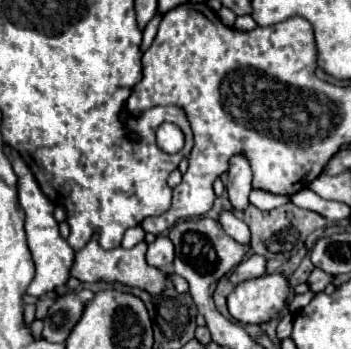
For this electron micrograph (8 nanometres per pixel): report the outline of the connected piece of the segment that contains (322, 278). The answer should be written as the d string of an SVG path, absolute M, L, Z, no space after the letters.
M314 269L312 273L310 273L310 277L308 277L308 289L312 291L312 293L320 293L320 291L324 291L324 287L328 285L328 283L332 283L332 277L328 275L328 273L322 273L320 269Z

